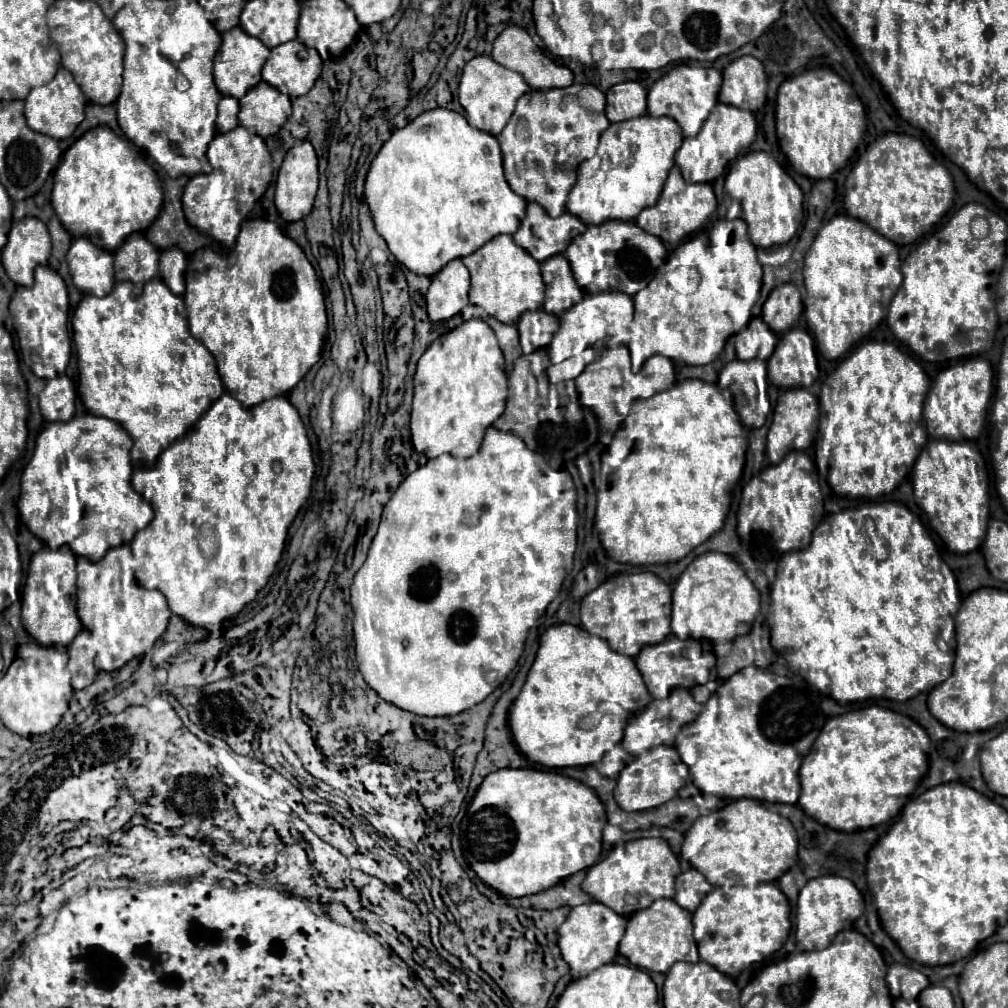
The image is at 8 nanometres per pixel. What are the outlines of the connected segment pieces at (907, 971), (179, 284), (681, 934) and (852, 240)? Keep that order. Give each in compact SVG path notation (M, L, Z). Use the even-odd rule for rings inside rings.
M894 964L888 972L888 986L894 986L894 994L896 994L896 978L898 978L898 996L904 1000L914 1000L930 982L928 978L914 970L912 966L902 966L902 964Z
M166 248L160 252L160 278L166 286L182 296L184 294L184 268L186 268L186 254L180 248Z
M660 898L652 906L642 908L630 916L626 934L620 942L620 954L624 954L638 968L650 972L668 972L674 962L686 961L695 964L700 960L692 933L692 914L680 908L674 900Z
M838 214L814 238L804 256L806 289L804 316L820 354L828 360L842 358L886 316L888 304L902 284L898 246L868 224Z

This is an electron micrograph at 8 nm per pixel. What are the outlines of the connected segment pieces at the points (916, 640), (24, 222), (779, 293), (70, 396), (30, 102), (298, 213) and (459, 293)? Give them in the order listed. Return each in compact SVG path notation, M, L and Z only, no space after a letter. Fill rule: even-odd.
M882 502L882 504L868 504L868 506L862 506L862 508L842 510L838 514L828 514L818 524L818 528L816 528L808 548L786 552L780 558L778 570L776 570L776 580L770 586L770 610L768 610L766 622L770 626L770 634L772 634L772 648L778 650L786 658L786 662L788 662L792 672L800 674L810 686L818 688L822 694L832 696L840 704L868 700L868 698L886 698L886 700L906 702L906 700L918 696L920 692L932 690L934 686L938 686L940 682L950 678L952 664L954 664L954 652L956 652L954 650L956 648L954 618L956 618L958 608L960 608L960 596L958 596L956 578L954 578L952 570L948 568L948 564L940 558L932 538L928 536L928 532L920 524L920 520L904 504ZM864 518L872 518L874 520L879 540L873 540L873 538L877 537L870 539L866 536Z
M22 218L16 222L2 248L2 264L8 278L18 286L32 286L34 268L48 262L50 248L50 234L42 220Z
M794 284L774 288L762 306L762 320L776 332L786 332L802 314L802 298Z
M56 376L56 378L46 382L46 388L40 392L40 410L48 422L64 422L64 420L70 420L74 416L77 397L75 389L73 380L68 376Z
M60 68L52 82L32 88L28 98L24 100L24 116L28 126L56 140L72 136L76 126L84 120L84 108L86 108L86 98L66 68Z
M302 140L286 152L284 162L278 170L274 202L276 202L276 208L282 216L282 220L294 222L294 220L300 220L306 214L310 214L316 190L318 190L318 158L316 158L312 144L308 144L308 140Z
M460 258L448 262L438 274L432 276L432 284L426 294L428 316L432 322L448 320L456 316L468 304L470 274Z

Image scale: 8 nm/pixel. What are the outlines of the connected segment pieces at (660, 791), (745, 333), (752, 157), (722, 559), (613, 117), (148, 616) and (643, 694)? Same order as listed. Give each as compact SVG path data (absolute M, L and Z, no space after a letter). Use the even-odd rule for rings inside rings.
M656 746L650 748L648 752L642 752L628 764L620 776L618 776L618 786L614 790L614 798L620 804L622 810L634 812L634 810L648 810L656 808L668 800L672 800L678 790L684 786L688 780L688 767L680 760L676 748L672 746Z
M754 318L746 326L746 330L742 330L740 334L735 335L735 352L740 360L760 358L760 354L762 354L760 328L766 328L766 326L760 322L760 318Z
M748 152L738 158L724 182L724 204L728 218L742 218L748 224L748 236L754 246L768 248L774 244L786 244L802 224L802 190L784 172L784 168L766 152Z
M720 552L694 558L672 589L671 632L680 640L706 638L712 642L734 640L752 628L760 610L760 594L740 564Z
M622 82L606 92L606 116L610 122L622 122L646 114L646 90L638 82Z
M130 544L108 550L98 562L90 562L82 556L78 558L76 606L84 630L90 634L94 659L96 651L100 651L96 662L92 662L96 670L112 672L122 668L132 658L142 656L166 632L168 620L174 615L166 604L166 598L158 590L146 590L140 586L134 570L136 564Z
M556 624L550 626L540 638L536 660L528 672L528 678L518 698L510 708L508 724L516 746L530 760L548 768L584 767L600 762L606 752L606 746L618 744L622 740L631 715L630 710L638 710L642 706L646 708L650 700L652 698L634 664L634 658L610 650L606 640L588 634L578 626Z

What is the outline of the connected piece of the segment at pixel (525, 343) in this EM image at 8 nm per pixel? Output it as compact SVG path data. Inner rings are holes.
M524 312L518 320L518 332L520 332L520 346L524 354L530 354L538 348L546 348L558 328L558 318L544 312Z

